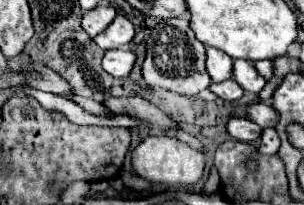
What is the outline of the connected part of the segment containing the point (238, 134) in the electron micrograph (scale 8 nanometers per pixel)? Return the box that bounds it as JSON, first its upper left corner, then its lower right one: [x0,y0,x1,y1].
[226,118,262,142]

